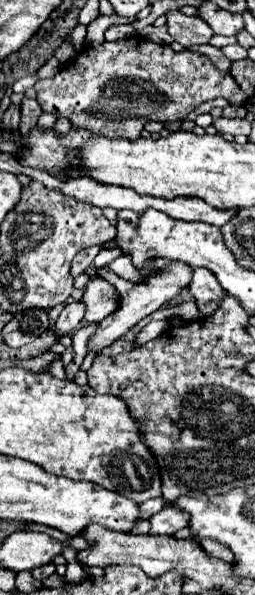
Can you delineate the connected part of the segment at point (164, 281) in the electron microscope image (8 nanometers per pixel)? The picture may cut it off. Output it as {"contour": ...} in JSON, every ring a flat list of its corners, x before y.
{"contour":[[170,266,168,270,162,270,160,274,150,276,144,284,132,284,132,282,128,282,128,280,124,280,124,278,120,278,120,276,116,276,112,270,106,270,106,268,98,270,98,276,104,278,104,280,108,280,116,290,120,290,120,294,124,294,124,302,120,302,120,310,116,310,116,314,110,314,108,318,104,318,104,320,98,324,96,332,88,338,88,352,94,352,94,354,98,354,102,348,106,348,106,346,110,346,112,342,116,342,118,338,122,338,122,336,124,336,128,330,132,330,144,316,152,314,154,310,162,308,168,300,172,300,174,296,178,296,180,290,186,288,188,282,192,280,192,270,188,270,188,266]]}

